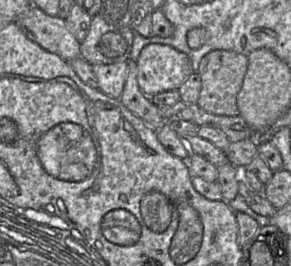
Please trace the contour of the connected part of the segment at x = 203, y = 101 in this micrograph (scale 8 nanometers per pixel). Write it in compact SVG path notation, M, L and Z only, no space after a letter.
M213 50L200 61L198 74L201 78L201 90L197 105L214 115L239 115L237 94L240 91L248 66L248 56L228 50Z

